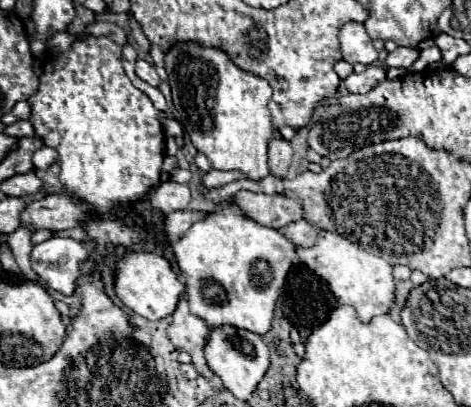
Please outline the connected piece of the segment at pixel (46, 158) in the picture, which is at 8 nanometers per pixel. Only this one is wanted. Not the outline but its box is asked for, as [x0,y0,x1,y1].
[32,147,58,169]

